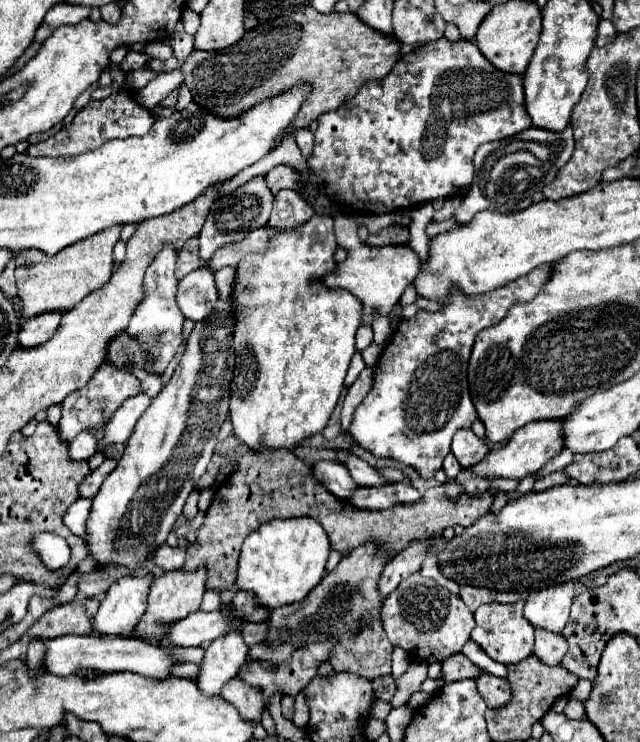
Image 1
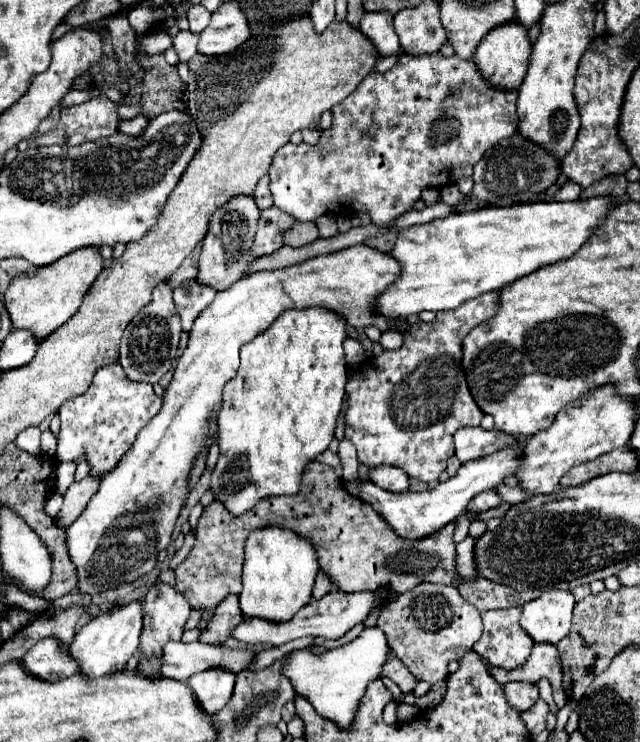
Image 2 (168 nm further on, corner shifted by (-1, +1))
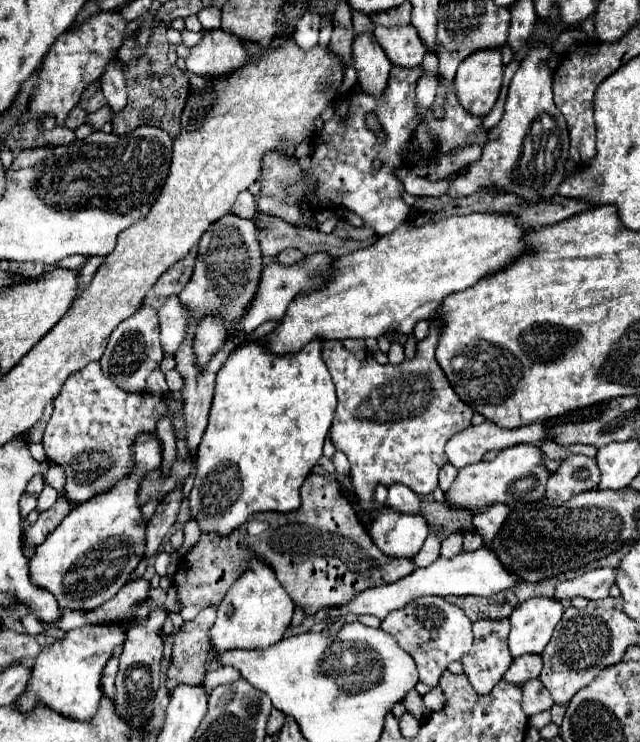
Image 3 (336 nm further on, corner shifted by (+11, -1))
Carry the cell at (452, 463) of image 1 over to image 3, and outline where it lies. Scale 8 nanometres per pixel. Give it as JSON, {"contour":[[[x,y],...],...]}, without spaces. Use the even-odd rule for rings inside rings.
{"contour":[[[444,464],[444,466],[440,468],[440,488],[442,488],[444,492],[450,488],[450,484],[452,484],[454,478],[456,478],[456,474],[458,474],[458,470],[456,470],[452,464]]]}

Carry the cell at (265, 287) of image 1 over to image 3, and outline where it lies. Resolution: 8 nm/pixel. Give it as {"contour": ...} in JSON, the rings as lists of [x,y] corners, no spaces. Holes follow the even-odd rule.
{"contour":[[[262,338],[246,340],[238,348],[234,348],[216,376],[216,392],[214,392],[208,428],[206,428],[206,434],[204,434],[204,438],[198,446],[198,454],[196,454],[198,474],[196,474],[194,488],[190,492],[190,514],[198,520],[200,530],[202,532],[214,532],[216,530],[218,534],[228,534],[236,526],[244,524],[258,510],[282,510],[282,512],[296,510],[300,506],[300,486],[302,486],[304,478],[310,474],[312,466],[322,456],[322,444],[324,444],[324,438],[330,430],[330,422],[334,418],[334,408],[336,408],[336,392],[334,392],[328,368],[324,366],[324,360],[322,360],[322,340],[320,338],[314,338],[312,342],[308,342],[302,350],[298,350],[294,354],[274,354],[266,348]]]}

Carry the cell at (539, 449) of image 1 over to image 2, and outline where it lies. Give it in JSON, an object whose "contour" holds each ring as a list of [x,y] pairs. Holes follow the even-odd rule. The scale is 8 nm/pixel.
{"contour":[[[522,442],[516,448],[504,448],[492,456],[480,458],[480,460],[472,460],[460,466],[458,474],[454,478],[450,478],[448,482],[438,484],[432,490],[426,492],[404,492],[404,494],[394,494],[394,492],[386,492],[382,488],[378,488],[372,482],[360,482],[360,500],[372,504],[372,508],[388,522],[388,526],[404,540],[420,540],[426,536],[432,536],[434,532],[438,532],[442,526],[450,524],[456,520],[456,516],[460,512],[466,510],[466,504],[480,492],[484,490],[492,490],[498,484],[502,484],[504,476],[512,476],[514,468],[522,456]]]}

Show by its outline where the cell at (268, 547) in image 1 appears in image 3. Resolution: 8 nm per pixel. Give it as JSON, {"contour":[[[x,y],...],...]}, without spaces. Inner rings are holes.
{"contour":[[[260,558],[248,560],[248,568],[232,584],[218,606],[218,618],[212,626],[212,648],[224,652],[232,648],[266,648],[276,644],[290,626],[294,602],[278,582],[274,568]]]}

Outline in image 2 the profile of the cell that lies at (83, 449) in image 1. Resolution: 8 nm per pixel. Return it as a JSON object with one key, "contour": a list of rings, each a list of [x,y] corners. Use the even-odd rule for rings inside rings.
{"contour":[[[60,462],[56,468],[56,492],[64,494],[68,490],[68,486],[74,482],[74,470],[76,470],[76,462]]]}

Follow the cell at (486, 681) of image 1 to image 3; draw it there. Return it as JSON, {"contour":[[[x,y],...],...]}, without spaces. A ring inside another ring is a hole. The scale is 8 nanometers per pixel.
{"contour":[[[528,680],[522,684],[522,710],[526,716],[534,716],[536,712],[548,710],[550,706],[554,706],[552,696],[548,690],[544,690],[540,680]]]}

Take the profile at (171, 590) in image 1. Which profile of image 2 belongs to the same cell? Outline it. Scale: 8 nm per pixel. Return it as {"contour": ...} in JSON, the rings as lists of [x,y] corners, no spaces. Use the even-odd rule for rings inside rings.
{"contour":[[[154,584],[146,598],[144,598],[144,626],[142,626],[142,636],[140,636],[140,668],[138,674],[146,678],[160,678],[160,652],[164,650],[164,644],[170,640],[180,640],[184,632],[184,622],[188,620],[192,608],[188,600],[170,584]]]}

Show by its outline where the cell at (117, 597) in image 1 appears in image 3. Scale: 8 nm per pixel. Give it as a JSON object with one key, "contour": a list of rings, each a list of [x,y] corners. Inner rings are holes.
{"contour":[[[86,624],[82,628],[66,632],[64,638],[56,640],[50,646],[44,646],[36,656],[36,664],[32,668],[32,678],[24,694],[16,700],[20,710],[32,710],[40,700],[48,704],[48,708],[70,716],[88,720],[98,710],[98,702],[102,696],[102,672],[108,660],[114,654],[116,646],[122,646],[126,640],[126,632],[122,624]]]}

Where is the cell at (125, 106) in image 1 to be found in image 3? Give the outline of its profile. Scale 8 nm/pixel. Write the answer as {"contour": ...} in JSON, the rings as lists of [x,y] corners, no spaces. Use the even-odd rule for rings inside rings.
{"contour":[[[54,126],[52,130],[44,130],[44,142],[52,144],[52,146],[58,146],[58,144],[70,144],[76,140],[76,134],[74,130],[66,128],[66,126]]]}

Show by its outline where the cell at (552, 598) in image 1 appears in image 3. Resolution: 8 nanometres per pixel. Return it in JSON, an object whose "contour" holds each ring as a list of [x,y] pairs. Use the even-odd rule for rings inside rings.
{"contour":[[[528,598],[510,616],[510,652],[514,658],[522,654],[542,654],[562,618],[562,604],[556,598]]]}

